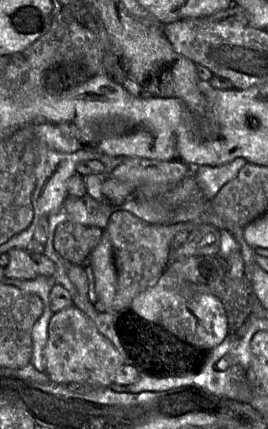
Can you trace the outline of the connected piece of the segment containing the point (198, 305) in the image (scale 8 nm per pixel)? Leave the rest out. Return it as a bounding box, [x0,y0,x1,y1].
[129,272,229,349]

